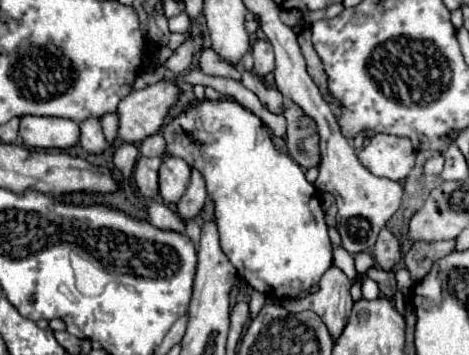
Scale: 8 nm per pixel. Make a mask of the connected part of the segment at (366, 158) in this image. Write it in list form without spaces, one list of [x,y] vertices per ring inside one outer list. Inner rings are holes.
[[[375,134],[373,140],[357,152],[359,162],[379,178],[403,180],[415,164],[415,150],[407,138]]]

